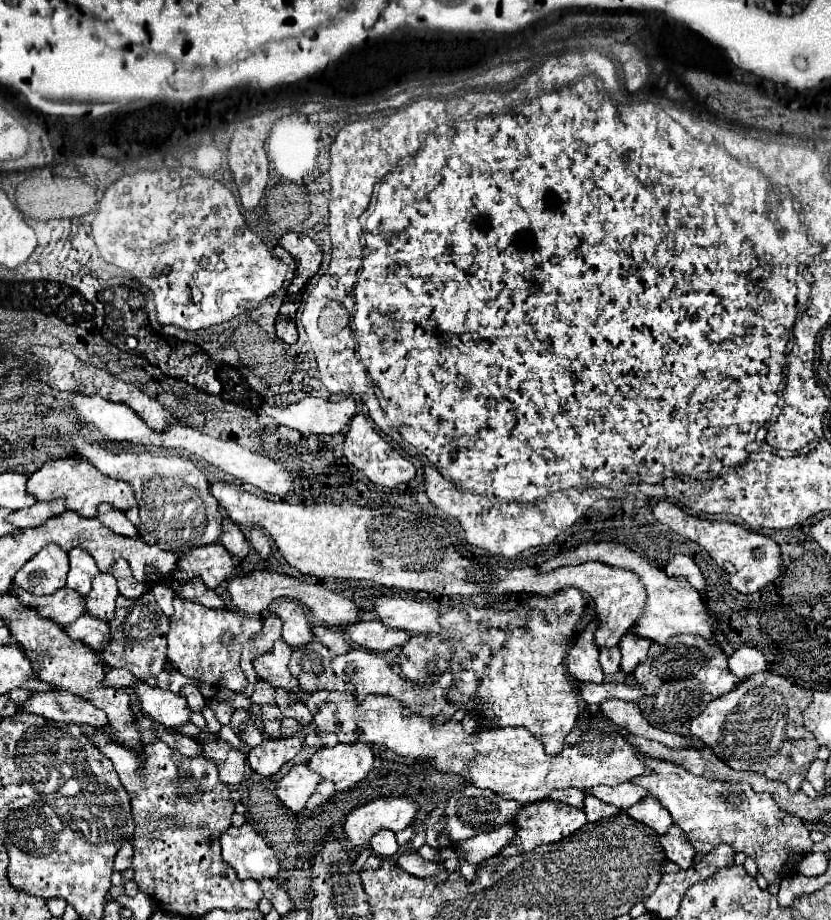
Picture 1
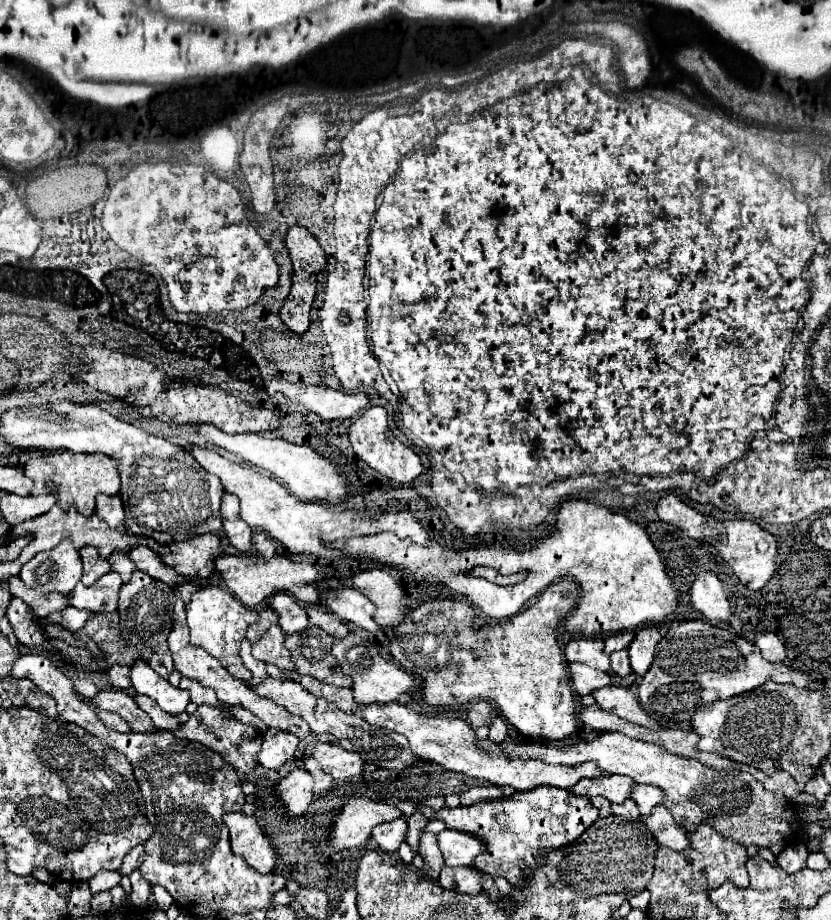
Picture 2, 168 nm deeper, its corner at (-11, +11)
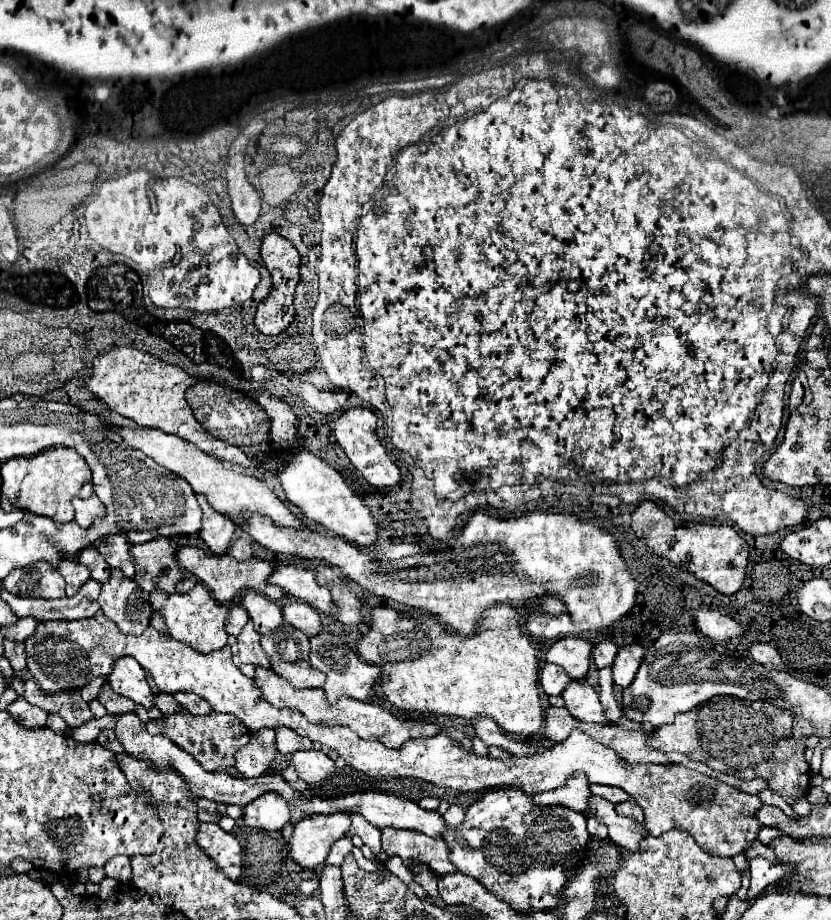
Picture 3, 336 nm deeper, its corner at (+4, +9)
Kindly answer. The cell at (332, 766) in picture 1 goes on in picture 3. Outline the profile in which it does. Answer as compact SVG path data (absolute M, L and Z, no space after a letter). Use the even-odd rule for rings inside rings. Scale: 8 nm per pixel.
M301 750L291 756L291 764L297 768L299 778L307 784L325 780L335 772L335 762L321 750Z

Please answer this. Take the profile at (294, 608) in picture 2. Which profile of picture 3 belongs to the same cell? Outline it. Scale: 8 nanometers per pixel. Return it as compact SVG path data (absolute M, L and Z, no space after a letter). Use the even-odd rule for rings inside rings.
M253 590L245 592L241 598L241 604L247 608L255 630L259 634L271 634L273 630L277 630L283 624L283 616L281 616L281 606L269 598L265 598L263 594L255 594Z

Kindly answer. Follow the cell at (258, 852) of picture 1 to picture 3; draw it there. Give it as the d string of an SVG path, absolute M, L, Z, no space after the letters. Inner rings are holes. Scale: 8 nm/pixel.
M201 822L197 832L197 844L217 862L217 866L231 878L239 880L245 872L243 848L235 832L225 832L215 822Z

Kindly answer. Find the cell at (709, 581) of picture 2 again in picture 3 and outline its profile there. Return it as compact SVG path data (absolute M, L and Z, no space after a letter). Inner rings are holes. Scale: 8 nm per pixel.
M705 604L695 608L695 624L705 636L715 640L729 640L743 634L743 628L739 622L735 622L731 616L711 610Z

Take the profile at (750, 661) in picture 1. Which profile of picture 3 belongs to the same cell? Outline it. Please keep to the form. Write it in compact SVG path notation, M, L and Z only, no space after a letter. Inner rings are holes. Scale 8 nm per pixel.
M753 644L749 652L751 652L755 662L759 662L759 664L763 664L767 668L779 668L779 664L781 664L779 652L769 644Z

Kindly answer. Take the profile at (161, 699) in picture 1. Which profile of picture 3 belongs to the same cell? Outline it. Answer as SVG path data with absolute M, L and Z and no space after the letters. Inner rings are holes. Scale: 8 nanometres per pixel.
M125 656L125 658L117 660L111 674L107 676L107 680L115 692L131 698L135 704L141 704L147 710L155 706L155 694L151 692L151 688L147 684L145 670L139 666L139 662L135 658Z

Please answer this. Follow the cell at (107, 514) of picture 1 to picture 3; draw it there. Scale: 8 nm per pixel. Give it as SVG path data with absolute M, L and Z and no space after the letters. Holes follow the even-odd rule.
M95 494L85 500L73 498L73 506L75 506L75 522L81 528L89 528L97 518L105 516L105 506Z

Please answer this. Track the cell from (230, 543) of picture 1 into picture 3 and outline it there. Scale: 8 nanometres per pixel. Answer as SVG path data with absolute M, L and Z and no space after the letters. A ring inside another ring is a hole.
M209 512L203 516L203 528L199 536L213 550L213 554L225 554L233 540L235 528L237 526L227 516L219 512Z

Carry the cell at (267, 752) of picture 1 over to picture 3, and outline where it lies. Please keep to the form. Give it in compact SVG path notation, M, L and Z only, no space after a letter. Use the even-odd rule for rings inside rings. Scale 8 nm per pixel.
M257 730L247 746L235 754L235 770L247 778L263 776L277 756L275 730Z

